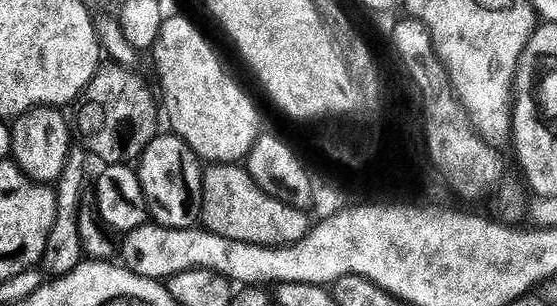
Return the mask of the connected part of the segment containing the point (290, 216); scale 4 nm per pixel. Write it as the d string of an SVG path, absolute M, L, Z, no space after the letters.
M211 163L203 170L202 228L250 245L263 245L266 249L281 249L297 243L307 234L308 214L288 205L278 196L270 197L258 180L254 181L243 170L242 164L218 165Z

